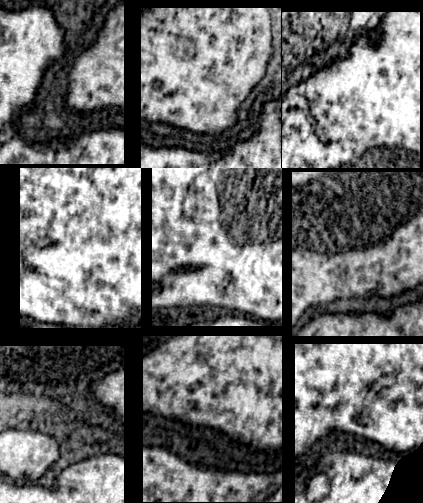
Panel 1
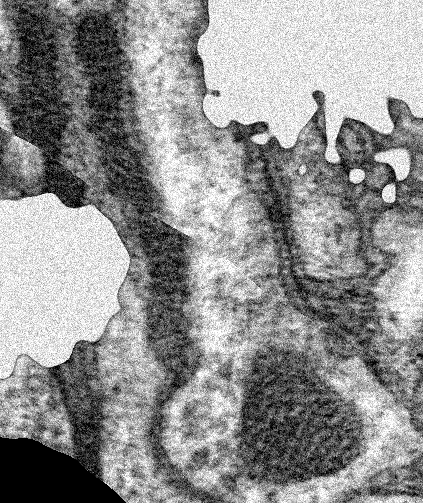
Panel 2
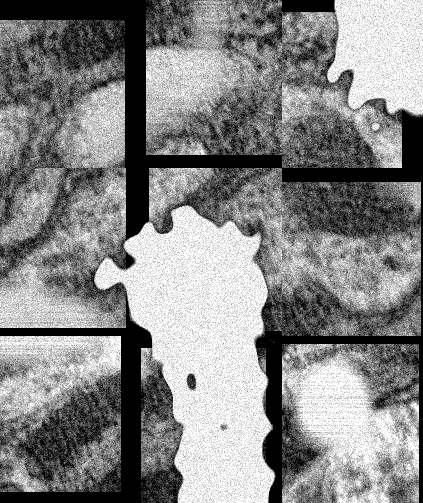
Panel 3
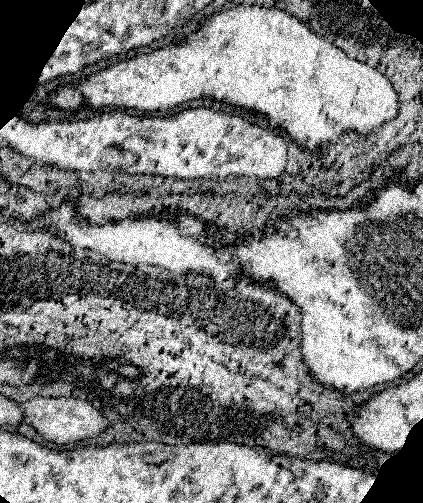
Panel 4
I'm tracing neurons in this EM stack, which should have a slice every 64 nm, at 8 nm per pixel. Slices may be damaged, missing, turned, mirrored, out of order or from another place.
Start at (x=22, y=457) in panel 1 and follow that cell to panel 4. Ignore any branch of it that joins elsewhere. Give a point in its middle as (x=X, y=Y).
(x=59, y=421)

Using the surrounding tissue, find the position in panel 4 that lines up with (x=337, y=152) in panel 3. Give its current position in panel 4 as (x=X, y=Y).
(x=419, y=234)

